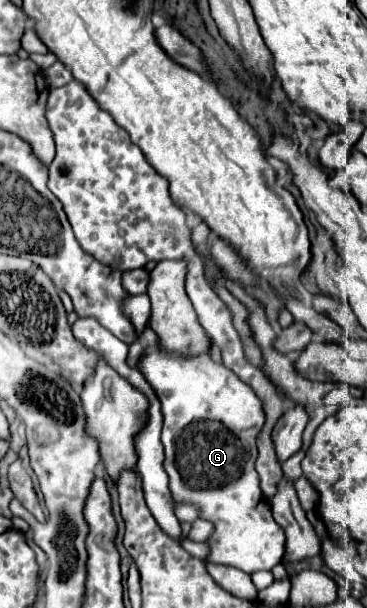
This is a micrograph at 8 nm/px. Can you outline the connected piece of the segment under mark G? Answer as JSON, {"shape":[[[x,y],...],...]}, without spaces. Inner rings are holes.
{"shape":[[[156,347],[146,353],[146,359],[140,361],[138,369],[162,401],[162,445],[166,451],[164,469],[170,477],[172,497],[176,503],[190,503],[198,507],[200,519],[214,525],[214,531],[206,541],[210,553],[204,561],[236,567],[248,575],[262,569],[270,571],[282,561],[284,535],[282,527],[274,523],[270,505],[260,491],[260,479],[254,467],[258,457],[256,439],[266,423],[262,401],[246,383],[238,379],[238,375],[234,375],[234,371],[226,369],[222,363],[212,361],[208,355],[202,355],[200,359],[182,359],[182,355],[164,353]]]}

